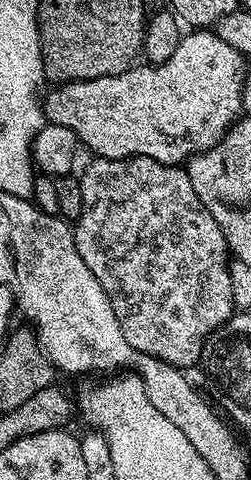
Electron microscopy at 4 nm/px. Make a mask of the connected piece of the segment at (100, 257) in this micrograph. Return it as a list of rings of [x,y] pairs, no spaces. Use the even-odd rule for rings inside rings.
[[[132,155],[129,159],[102,159],[100,157],[92,160],[85,167],[85,172],[80,172],[79,178],[82,187],[82,213],[72,224],[75,247],[79,251],[79,256],[87,263],[88,269],[94,273],[103,289],[106,290],[107,297],[110,298],[111,306],[115,311],[115,317],[119,319],[119,326],[124,337],[141,353],[150,354],[151,357],[161,358],[171,365],[189,369],[189,366],[200,364],[201,351],[205,347],[205,340],[215,329],[223,327],[225,323],[235,313],[235,306],[232,297],[231,277],[229,276],[229,265],[231,262],[231,252],[225,246],[223,229],[207,213],[207,209],[199,201],[195,189],[189,180],[188,170],[177,165],[160,163],[151,157],[139,157]]]

